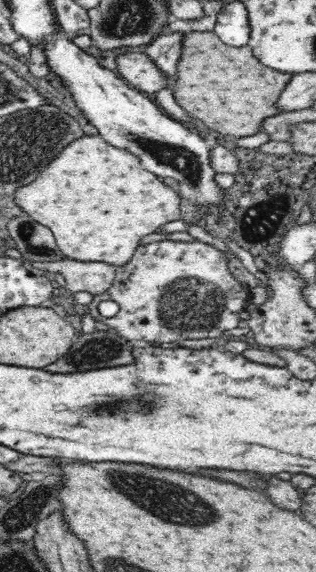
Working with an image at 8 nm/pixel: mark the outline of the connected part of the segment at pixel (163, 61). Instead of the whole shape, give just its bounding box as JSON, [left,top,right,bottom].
[143,32,181,82]

